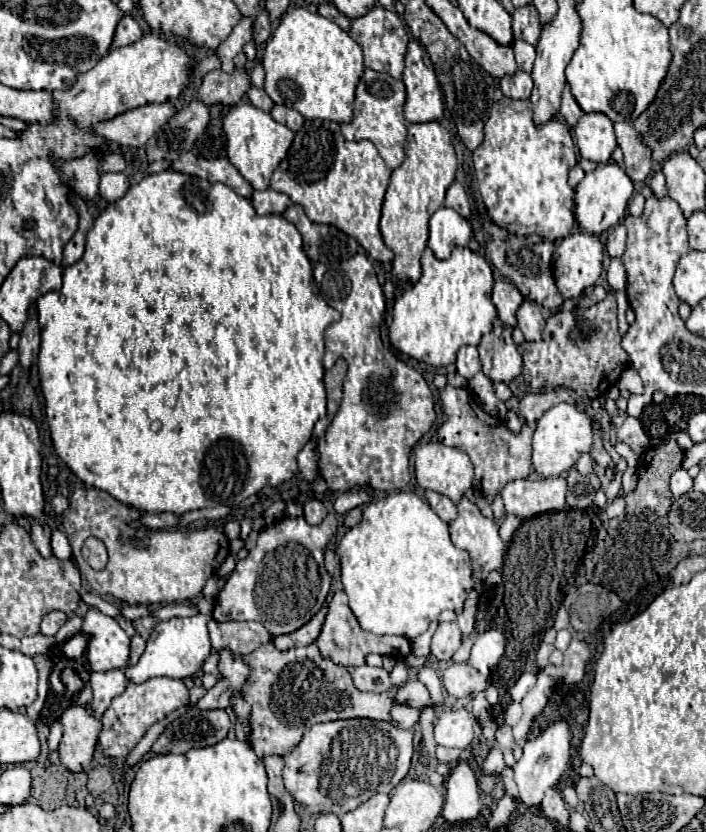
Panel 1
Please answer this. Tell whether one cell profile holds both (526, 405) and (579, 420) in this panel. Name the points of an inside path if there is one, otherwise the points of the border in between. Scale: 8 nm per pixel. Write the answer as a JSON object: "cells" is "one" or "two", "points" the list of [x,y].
{"cells":"two","points":[[534,425],[537,424],[546,411],[555,407],[558,403],[575,404]]}

